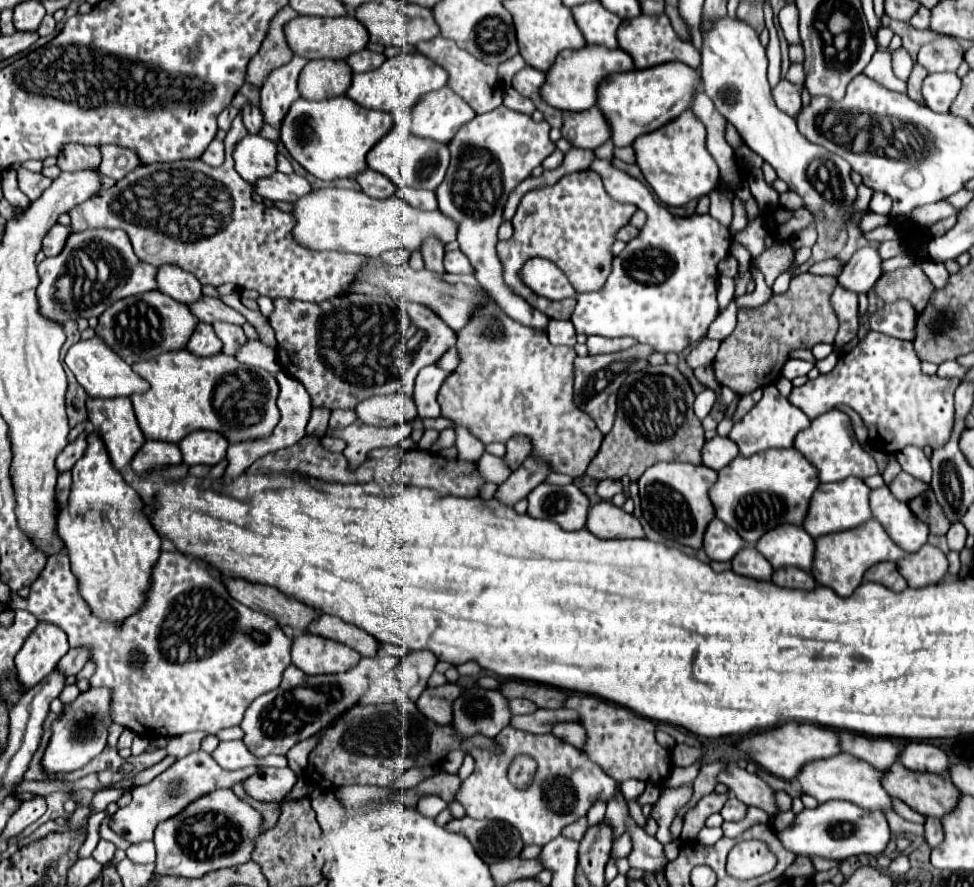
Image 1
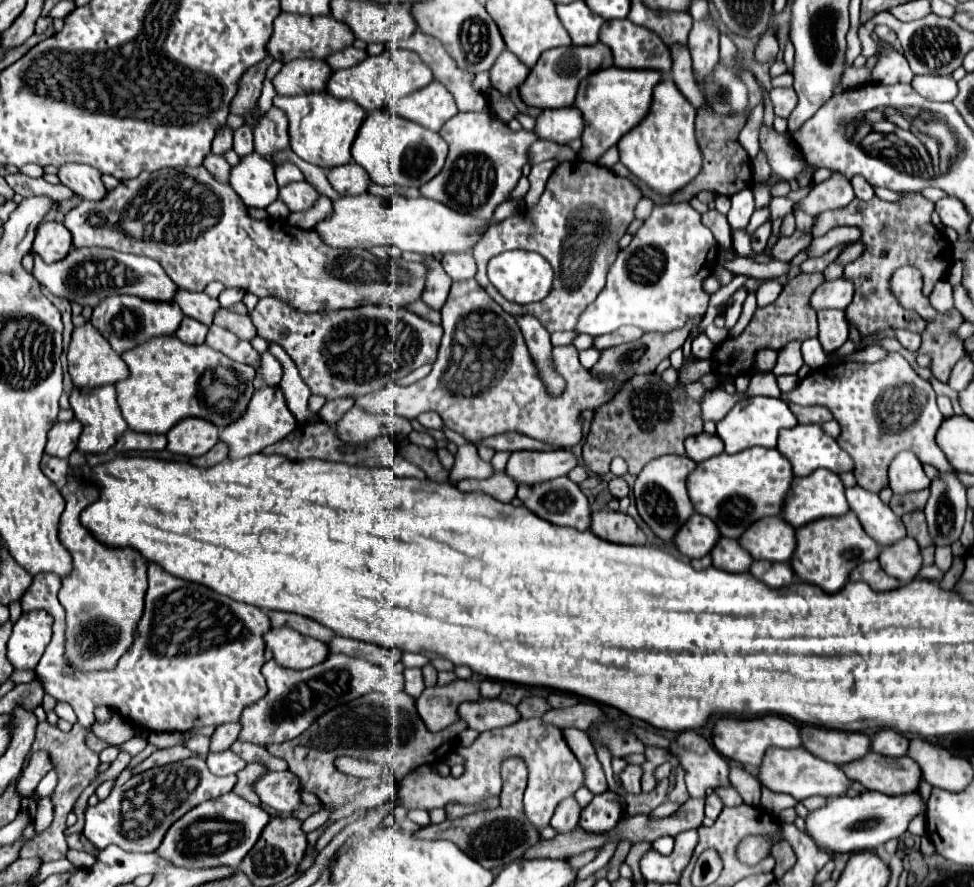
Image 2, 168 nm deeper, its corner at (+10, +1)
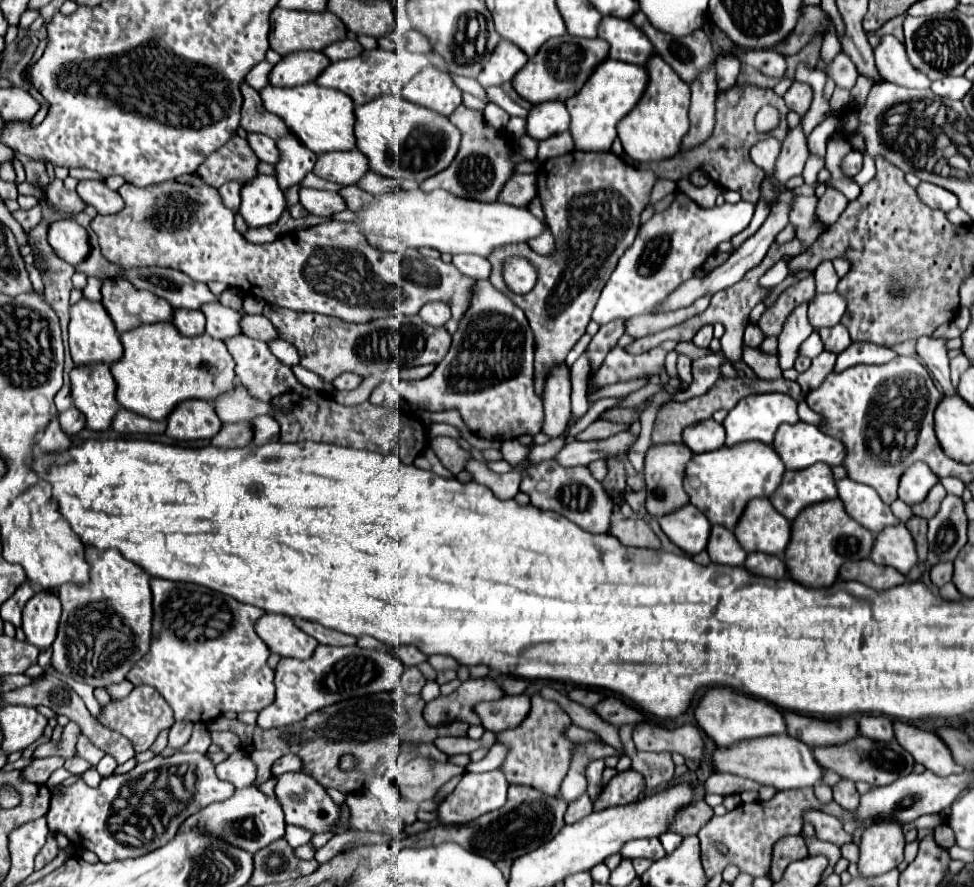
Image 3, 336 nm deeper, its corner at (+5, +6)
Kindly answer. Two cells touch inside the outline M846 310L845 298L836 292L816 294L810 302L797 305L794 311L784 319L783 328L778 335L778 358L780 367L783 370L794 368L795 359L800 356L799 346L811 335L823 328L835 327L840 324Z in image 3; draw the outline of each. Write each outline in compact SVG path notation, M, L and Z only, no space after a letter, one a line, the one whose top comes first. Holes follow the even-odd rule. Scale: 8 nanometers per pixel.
M836 292L816 294L808 302L809 326L813 332L818 332L823 328L835 327L840 324L846 310L845 298Z
M805 302L797 305L784 319L783 328L778 335L778 358L783 370L794 368L795 359L800 356L799 346L813 332L807 317L808 302Z

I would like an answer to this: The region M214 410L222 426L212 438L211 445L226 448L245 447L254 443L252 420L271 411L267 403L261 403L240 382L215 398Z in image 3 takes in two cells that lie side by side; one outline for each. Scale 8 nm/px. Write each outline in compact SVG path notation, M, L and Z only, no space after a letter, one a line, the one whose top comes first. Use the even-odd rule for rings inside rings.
M236 382L230 391L222 392L214 400L214 410L222 424L252 422L253 419L266 415L271 409L267 403L261 403L240 382Z
M252 422L222 424L221 430L212 438L211 445L226 448L245 447L254 443L253 436Z

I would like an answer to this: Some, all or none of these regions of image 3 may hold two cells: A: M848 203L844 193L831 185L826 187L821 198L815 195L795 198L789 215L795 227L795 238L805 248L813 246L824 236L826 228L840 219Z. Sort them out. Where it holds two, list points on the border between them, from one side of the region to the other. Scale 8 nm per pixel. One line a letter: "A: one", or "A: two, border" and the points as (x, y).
A: two, border (818, 198), (816, 218), (826, 227)

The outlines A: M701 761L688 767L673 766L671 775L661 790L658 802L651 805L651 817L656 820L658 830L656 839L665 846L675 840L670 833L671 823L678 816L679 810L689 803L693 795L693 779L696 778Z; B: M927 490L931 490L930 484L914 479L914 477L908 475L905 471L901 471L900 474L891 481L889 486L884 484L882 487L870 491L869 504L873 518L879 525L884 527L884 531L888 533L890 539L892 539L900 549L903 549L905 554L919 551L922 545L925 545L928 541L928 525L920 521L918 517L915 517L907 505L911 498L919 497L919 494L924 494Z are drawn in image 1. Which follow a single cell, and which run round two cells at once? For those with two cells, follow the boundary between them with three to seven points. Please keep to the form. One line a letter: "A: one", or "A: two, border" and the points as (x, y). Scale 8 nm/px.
A: two, border (692, 782), (686, 781), (675, 787), (663, 787)
B: two, border (889, 486), (889, 490), (899, 500), (906, 503)

